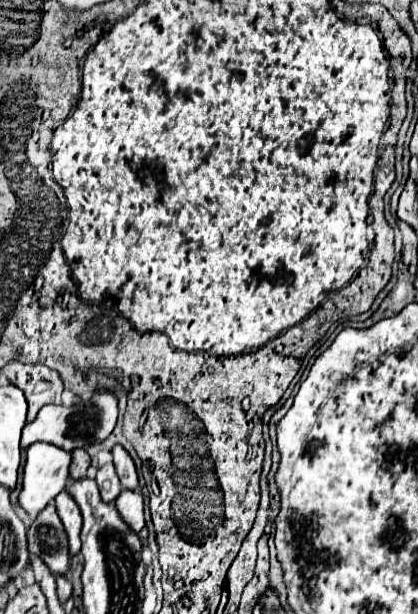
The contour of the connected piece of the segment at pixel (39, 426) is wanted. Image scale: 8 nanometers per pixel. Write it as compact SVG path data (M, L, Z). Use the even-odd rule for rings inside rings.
M94 392L90 400L74 404L70 408L66 406L56 406L56 404L48 404L44 406L36 420L26 424L26 428L22 430L22 444L20 448L26 450L28 446L32 446L34 442L48 442L48 444L56 444L60 448L64 448L66 452L72 452L74 448L82 448L90 442L90 430L92 430L92 442L100 442L104 438L110 436L110 432L116 426L116 416L118 416L118 408L116 408L116 398L108 392Z

